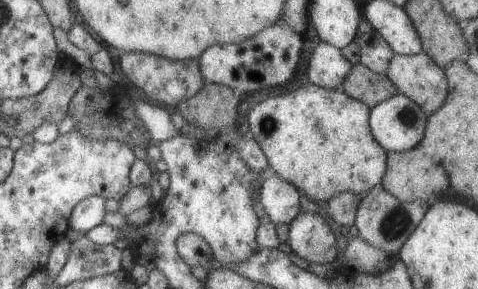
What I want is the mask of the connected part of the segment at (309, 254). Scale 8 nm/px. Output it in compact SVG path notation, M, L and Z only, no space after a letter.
M301 212L289 224L286 249L312 264L330 263L338 257L334 231L319 213Z

